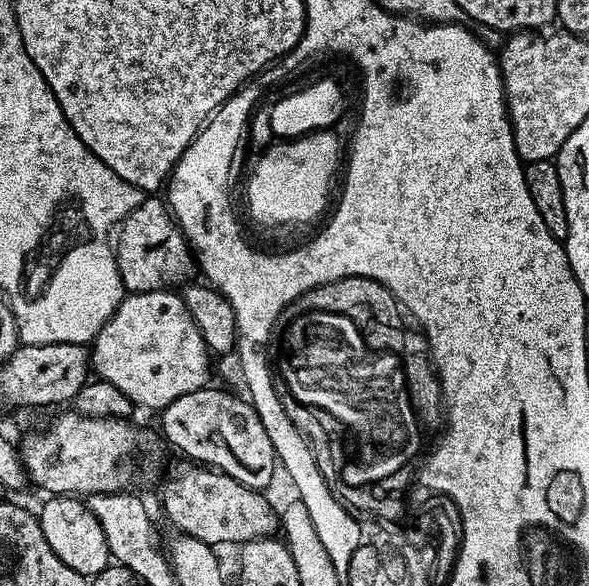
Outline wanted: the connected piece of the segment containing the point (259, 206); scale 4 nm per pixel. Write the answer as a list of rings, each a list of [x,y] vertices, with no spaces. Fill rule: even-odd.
[[[320,130],[307,134],[301,138],[295,138],[291,141],[282,141],[276,143],[272,150],[266,152],[254,165],[250,177],[246,183],[246,203],[250,211],[251,217],[256,221],[257,226],[262,225],[278,225],[278,224],[306,224],[311,218],[322,215],[326,208],[329,208],[330,202],[330,183],[338,165],[338,155],[340,153],[340,141],[333,130]]]

